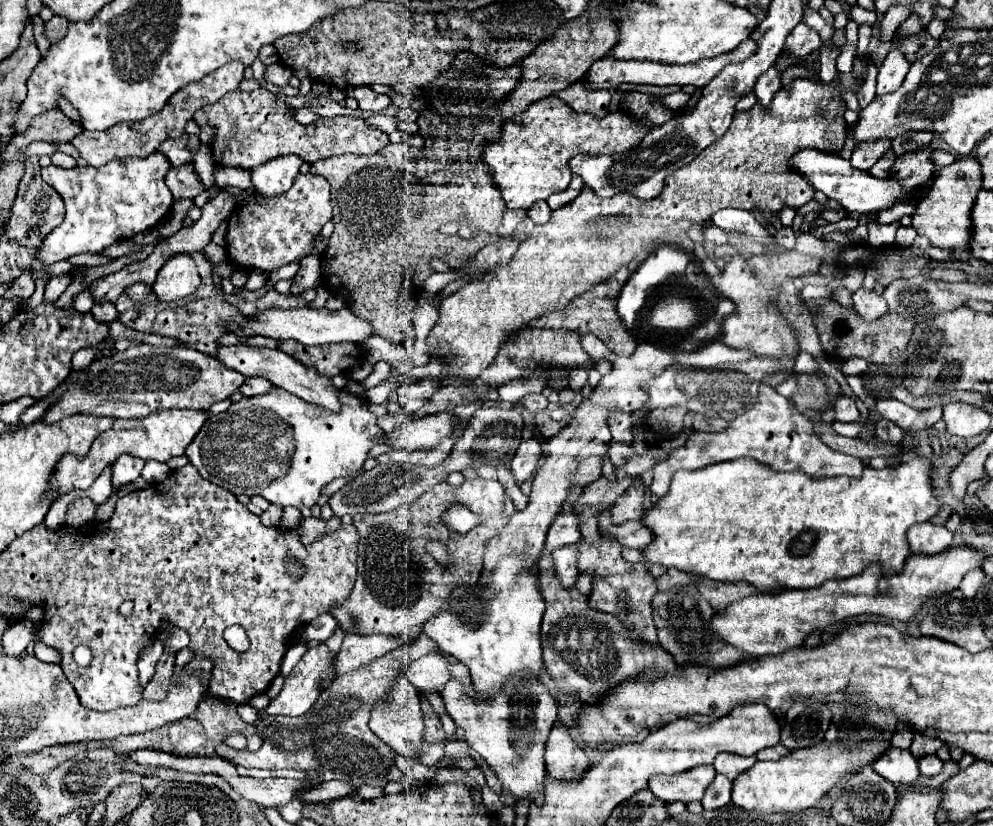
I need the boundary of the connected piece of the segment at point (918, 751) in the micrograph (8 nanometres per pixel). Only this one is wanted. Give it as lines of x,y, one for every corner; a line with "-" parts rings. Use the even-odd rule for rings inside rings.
922,732
920,734
914,734
914,742
910,746
910,752
916,756
916,758
922,758
926,754
936,754
938,748
942,748
944,742
942,740
934,740
932,736
924,736

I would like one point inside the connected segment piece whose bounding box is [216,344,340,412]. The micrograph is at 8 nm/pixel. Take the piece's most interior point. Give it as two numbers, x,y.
282,370

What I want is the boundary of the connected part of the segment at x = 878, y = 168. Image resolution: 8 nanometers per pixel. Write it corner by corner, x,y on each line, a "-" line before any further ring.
892,150
886,152
886,154
884,154
884,156
870,168
870,174
872,174
872,176
878,176
878,178
888,178
894,160
896,160
896,154
894,154

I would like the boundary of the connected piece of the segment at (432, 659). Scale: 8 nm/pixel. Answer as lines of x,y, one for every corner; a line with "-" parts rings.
432,652
432,654
426,654
426,656
418,658
410,666
408,678
412,680
412,684
420,692
442,692
444,684
450,678
458,678
458,680
464,682
466,692
472,694
472,684
470,684
468,668
462,662
450,664
440,652

